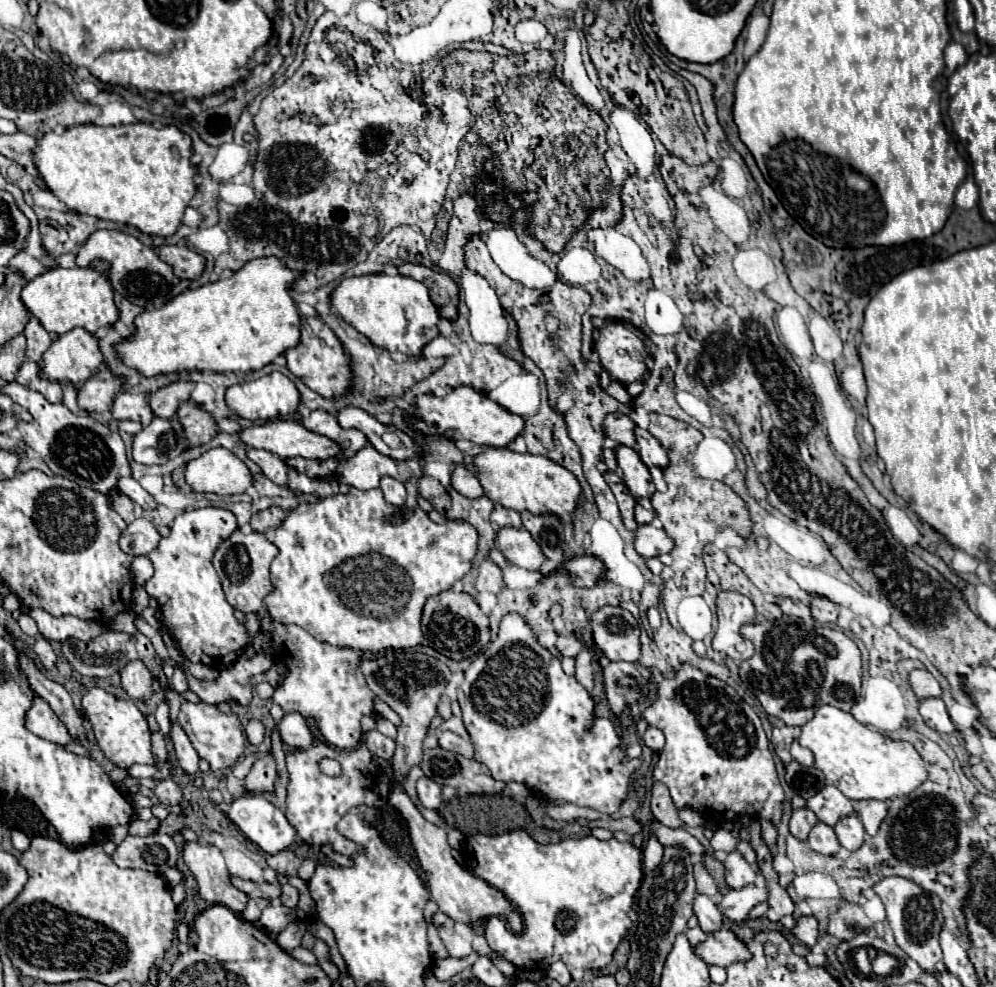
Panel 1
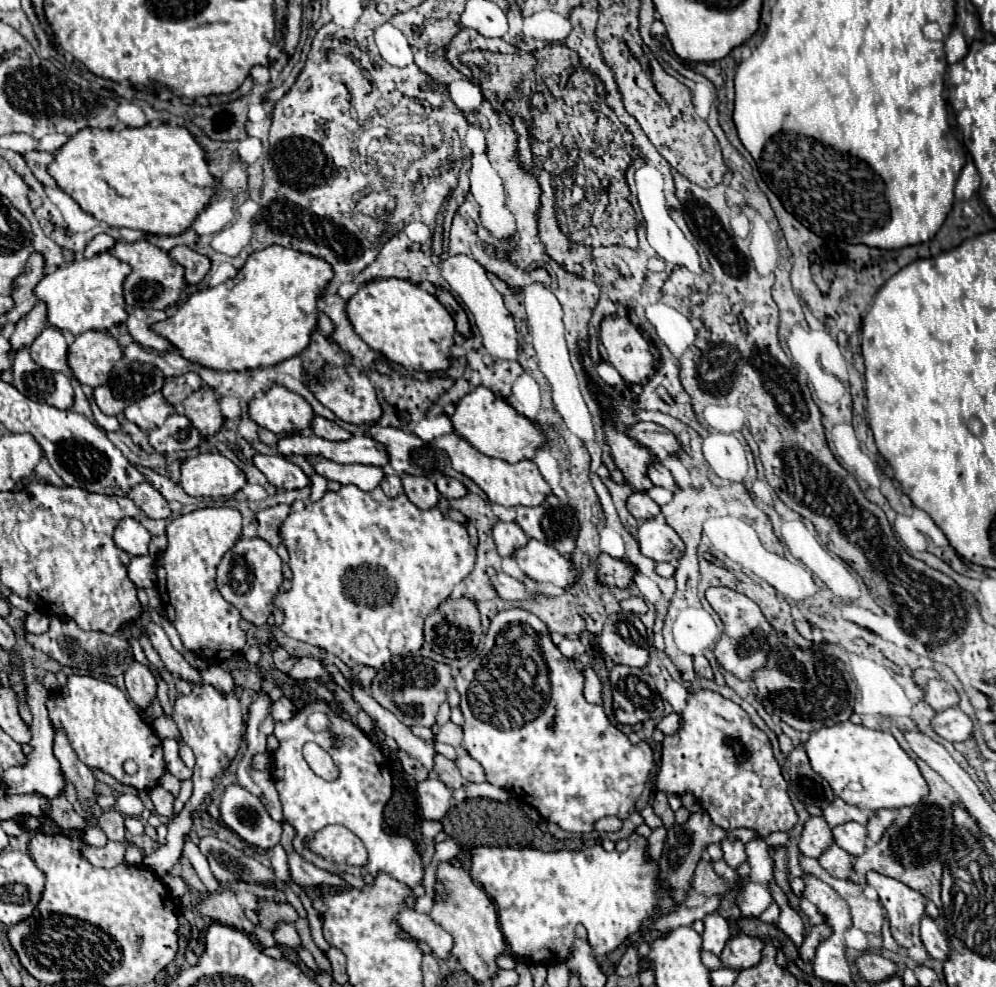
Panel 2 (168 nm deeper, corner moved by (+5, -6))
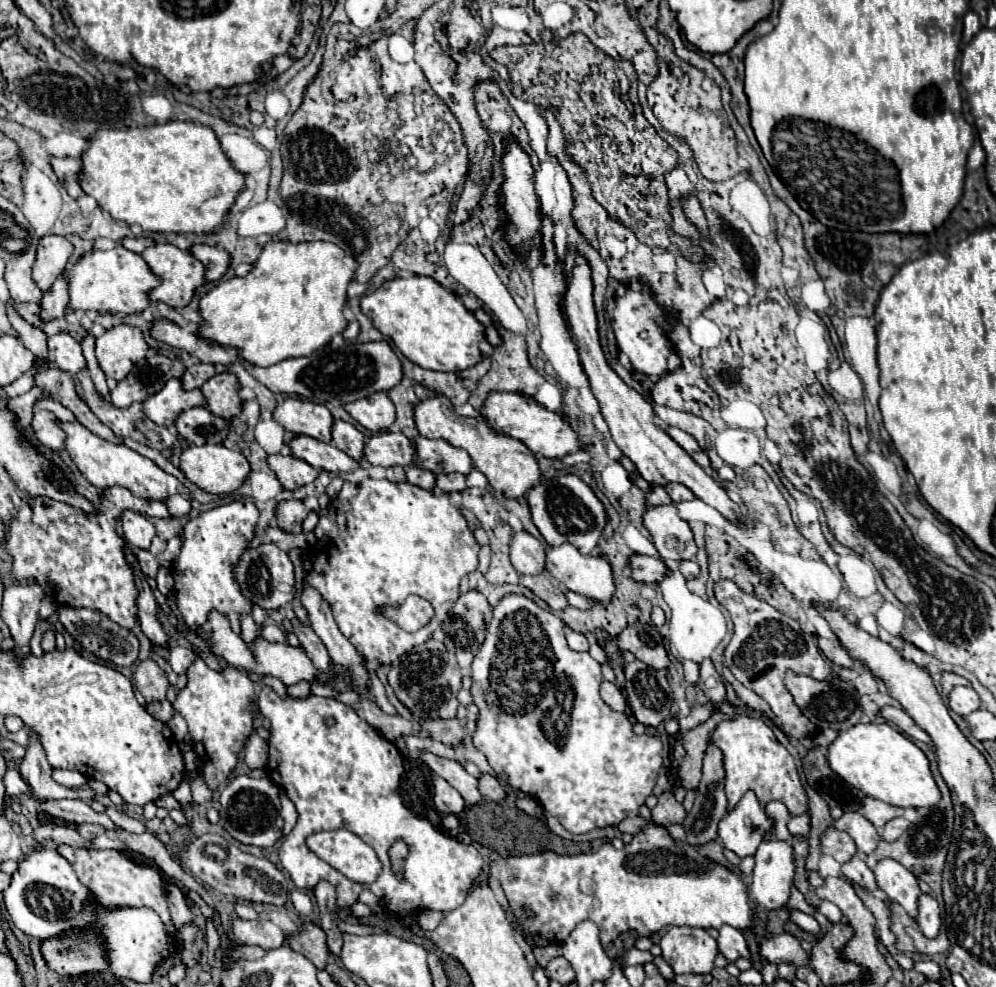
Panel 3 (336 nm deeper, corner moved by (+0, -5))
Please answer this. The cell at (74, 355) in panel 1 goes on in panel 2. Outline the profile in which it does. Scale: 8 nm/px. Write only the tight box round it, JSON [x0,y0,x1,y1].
[67,331,121,387]

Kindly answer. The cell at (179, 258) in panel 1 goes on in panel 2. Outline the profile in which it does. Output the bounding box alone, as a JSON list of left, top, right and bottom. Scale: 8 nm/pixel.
[169,245,211,285]

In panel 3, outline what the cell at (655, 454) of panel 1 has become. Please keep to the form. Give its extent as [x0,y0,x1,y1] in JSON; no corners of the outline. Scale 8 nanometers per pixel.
[666,484,694,502]

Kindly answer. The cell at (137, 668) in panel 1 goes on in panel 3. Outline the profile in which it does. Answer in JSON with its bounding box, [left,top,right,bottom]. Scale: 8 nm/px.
[134,660,168,702]

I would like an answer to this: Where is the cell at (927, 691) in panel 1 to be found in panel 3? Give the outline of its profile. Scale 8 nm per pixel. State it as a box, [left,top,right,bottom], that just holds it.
[948,686,980,714]

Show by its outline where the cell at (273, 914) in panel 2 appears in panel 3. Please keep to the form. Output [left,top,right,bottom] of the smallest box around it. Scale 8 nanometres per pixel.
[288,922,328,970]

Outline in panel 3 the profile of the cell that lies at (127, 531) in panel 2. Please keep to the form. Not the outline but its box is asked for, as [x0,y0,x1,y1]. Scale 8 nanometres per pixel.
[120,510,156,548]

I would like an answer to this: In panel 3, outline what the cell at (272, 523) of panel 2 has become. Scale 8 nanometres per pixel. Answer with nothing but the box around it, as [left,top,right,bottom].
[276,498,308,534]

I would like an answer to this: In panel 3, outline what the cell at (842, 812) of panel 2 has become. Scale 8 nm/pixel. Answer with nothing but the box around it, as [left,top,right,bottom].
[860,798,904,828]

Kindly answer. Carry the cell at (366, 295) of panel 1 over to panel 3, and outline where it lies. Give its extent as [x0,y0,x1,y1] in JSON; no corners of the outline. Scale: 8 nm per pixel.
[360,276,486,370]

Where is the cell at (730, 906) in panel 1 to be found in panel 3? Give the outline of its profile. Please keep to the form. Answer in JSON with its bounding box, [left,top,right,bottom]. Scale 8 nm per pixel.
[750,840,794,910]

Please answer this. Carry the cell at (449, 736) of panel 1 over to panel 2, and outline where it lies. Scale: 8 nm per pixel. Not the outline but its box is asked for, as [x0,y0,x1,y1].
[455,753,485,783]

